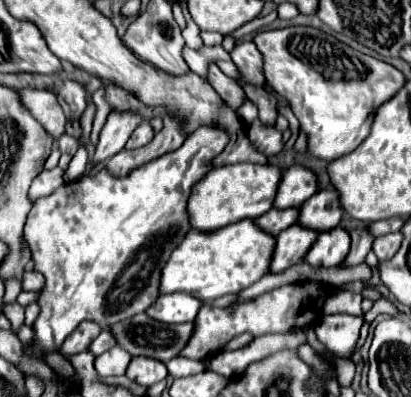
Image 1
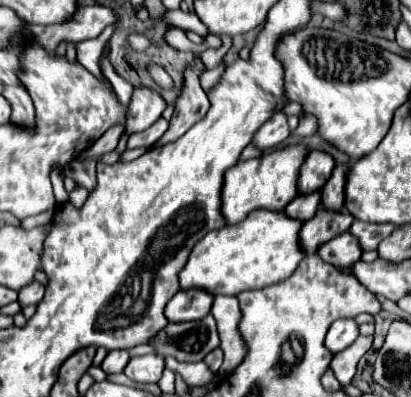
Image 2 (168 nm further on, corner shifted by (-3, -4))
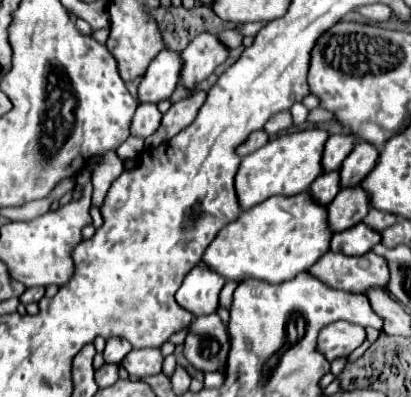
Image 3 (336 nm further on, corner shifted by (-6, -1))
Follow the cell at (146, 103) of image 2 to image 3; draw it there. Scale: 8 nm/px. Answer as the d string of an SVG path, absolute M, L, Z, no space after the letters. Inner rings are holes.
M162 51L152 65L148 67L146 75L138 85L138 101L140 103L160 103L170 99L174 87L178 85L180 77L180 53Z

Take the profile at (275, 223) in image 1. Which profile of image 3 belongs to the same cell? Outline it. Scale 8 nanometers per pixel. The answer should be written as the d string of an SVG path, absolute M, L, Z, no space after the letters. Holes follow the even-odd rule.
M332 171L332 173L322 173L310 187L310 195L320 203L320 205L328 205L336 193L340 191L340 185L338 185L338 171Z

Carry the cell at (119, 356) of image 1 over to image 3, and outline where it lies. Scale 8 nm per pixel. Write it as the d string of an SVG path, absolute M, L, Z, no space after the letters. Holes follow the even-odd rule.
M108 339L104 349L104 361L106 363L120 363L128 353L132 351L132 345L124 339Z

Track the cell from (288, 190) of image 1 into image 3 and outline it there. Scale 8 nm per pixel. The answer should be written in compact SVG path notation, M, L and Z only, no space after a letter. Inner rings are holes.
M332 135L326 141L324 147L324 155L322 155L322 171L330 173L340 169L344 157L352 151L354 145L354 137L352 135Z

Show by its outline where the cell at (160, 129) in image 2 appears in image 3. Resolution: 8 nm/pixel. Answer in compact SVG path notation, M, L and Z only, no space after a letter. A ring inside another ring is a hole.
M138 105L130 125L130 135L146 139L160 127L160 121L162 121L162 113L158 111L156 105Z

